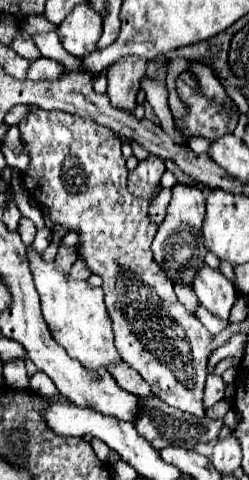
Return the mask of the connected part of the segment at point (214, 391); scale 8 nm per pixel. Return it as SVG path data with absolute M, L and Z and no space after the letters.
M209 375L209 377L207 377L207 383L205 383L205 391L203 391L203 393L205 393L205 395L203 395L203 407L209 409L209 407L215 405L217 401L221 401L221 399L225 397L223 389L225 389L223 379L221 379L219 375Z

